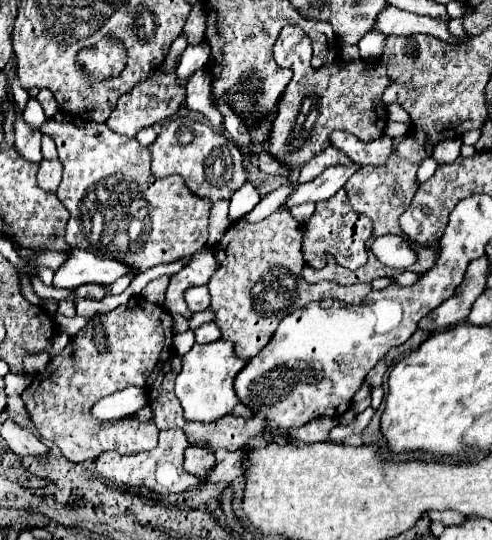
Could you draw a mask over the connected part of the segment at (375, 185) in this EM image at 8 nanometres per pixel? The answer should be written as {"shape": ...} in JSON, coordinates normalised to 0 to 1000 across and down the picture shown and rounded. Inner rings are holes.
{"shape":[[[831,241],[819,252],[819,259],[803,270],[803,278],[783,307],[730,311],[730,326],[717,326],[705,333],[699,350],[717,389],[730,396],[742,396],[758,411],[754,444],[774,433],[811,433],[815,430],[811,411],[807,411],[811,396],[819,396],[827,389],[827,381],[839,370],[839,359],[852,348],[852,341],[843,333],[843,319],[848,319],[852,304],[872,289],[872,281],[876,281],[876,270],[864,256],[864,244],[860,241]]]}

